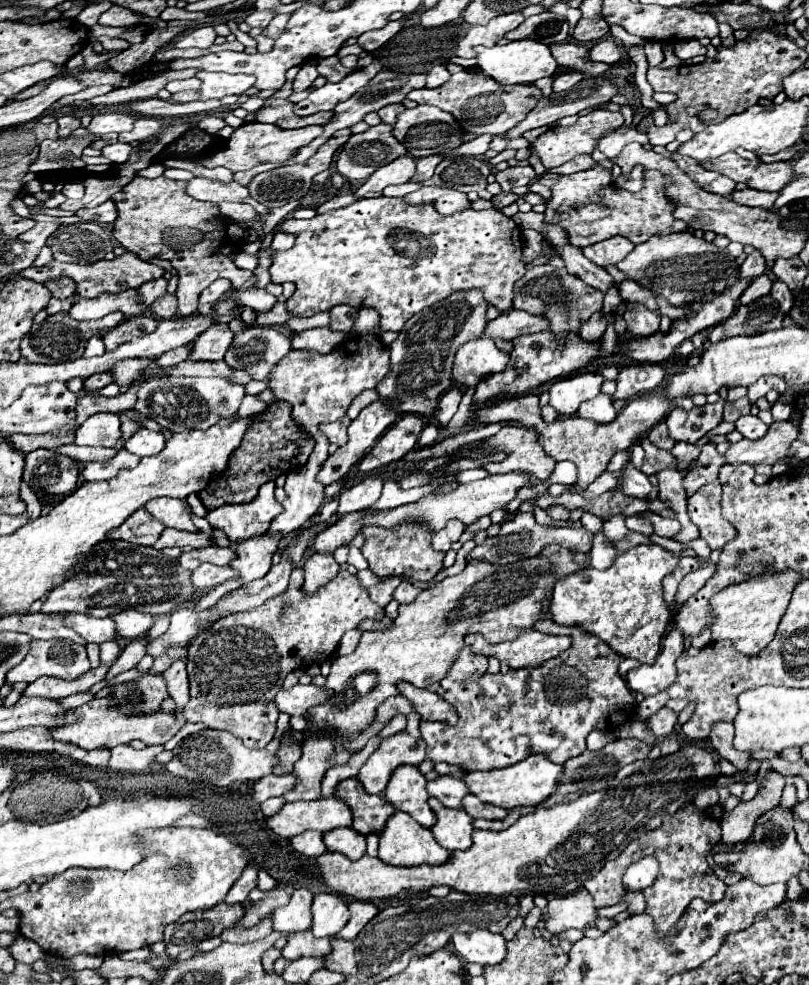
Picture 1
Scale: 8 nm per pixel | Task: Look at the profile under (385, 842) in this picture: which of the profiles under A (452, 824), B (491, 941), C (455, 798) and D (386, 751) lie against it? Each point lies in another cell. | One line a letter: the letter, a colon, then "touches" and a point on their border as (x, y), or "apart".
A: touches (438, 842)
B: apart
C: apart
D: apart

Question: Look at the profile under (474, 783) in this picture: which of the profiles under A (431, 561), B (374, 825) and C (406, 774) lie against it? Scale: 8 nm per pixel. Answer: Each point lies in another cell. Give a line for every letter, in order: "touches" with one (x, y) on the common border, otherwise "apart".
A: apart
B: apart
C: apart

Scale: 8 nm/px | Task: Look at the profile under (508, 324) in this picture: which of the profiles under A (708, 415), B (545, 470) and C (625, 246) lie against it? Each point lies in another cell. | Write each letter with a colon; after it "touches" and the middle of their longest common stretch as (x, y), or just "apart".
A: apart
B: apart
C: apart

